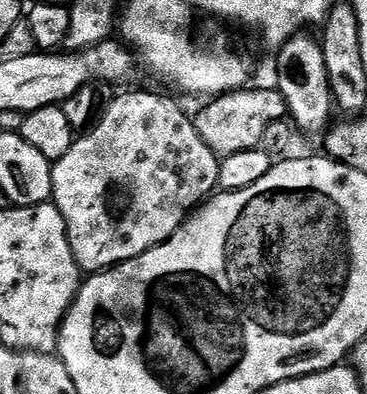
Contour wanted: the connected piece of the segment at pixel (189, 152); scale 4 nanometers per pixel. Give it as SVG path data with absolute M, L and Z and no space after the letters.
M131 91L128 95L116 94L112 98L105 117L101 117L101 121L93 130L80 134L76 138L75 144L69 149L69 153L65 153L65 157L54 160L51 169L51 199L61 213L61 217L65 217L69 245L73 249L73 257L77 261L80 272L106 271L108 267L115 267L119 263L136 259L138 255L143 255L149 249L161 245L185 222L188 215L219 187L220 162L220 156L214 155L209 149L209 145L205 145L205 141L201 141L192 116L186 115L173 100L166 99L163 95L150 95L147 91Z

